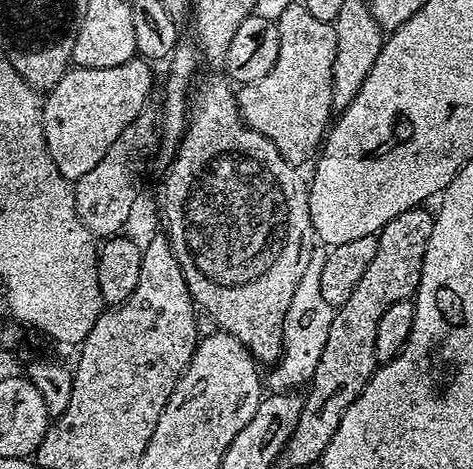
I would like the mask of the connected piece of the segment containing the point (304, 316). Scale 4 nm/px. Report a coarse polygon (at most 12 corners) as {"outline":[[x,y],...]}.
{"outline":[[327,250],[309,268],[283,325],[270,389],[306,387],[336,307],[321,296]]}

